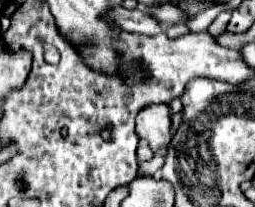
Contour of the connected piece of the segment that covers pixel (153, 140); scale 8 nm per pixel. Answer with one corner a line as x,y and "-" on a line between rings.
166,103
146,105
136,117
136,135
148,141
152,151
166,151
172,141
172,119

